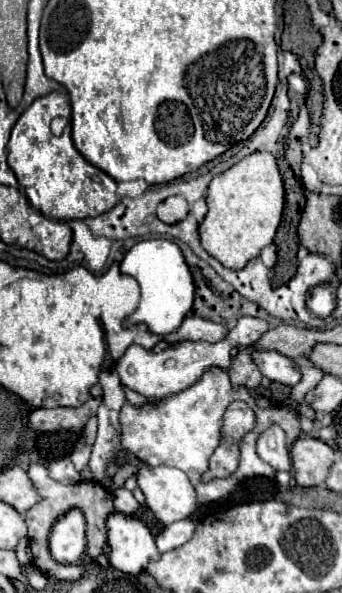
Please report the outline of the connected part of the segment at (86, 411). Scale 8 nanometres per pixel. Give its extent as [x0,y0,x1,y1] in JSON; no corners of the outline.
[28,398,100,432]

